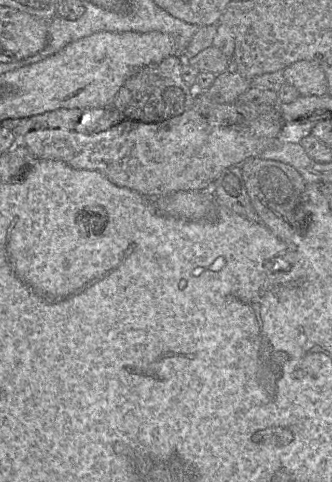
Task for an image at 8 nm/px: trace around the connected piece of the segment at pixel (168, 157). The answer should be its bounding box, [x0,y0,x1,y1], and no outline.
[18,109,313,199]

